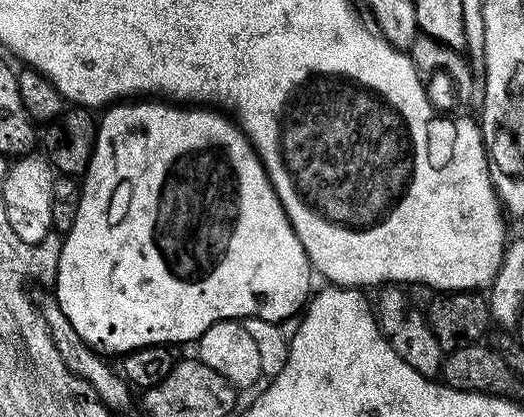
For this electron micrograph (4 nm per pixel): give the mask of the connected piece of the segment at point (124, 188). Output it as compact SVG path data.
M125 99L108 106L101 115L97 121L93 154L83 174L85 182L82 180L79 185L78 213L69 233L64 234L62 241L65 242L57 257L57 293L55 292L56 303L63 315L67 315L71 327L79 331L89 348L105 355L124 355L132 349L142 349L148 345L178 347L184 341L196 343L207 331L207 327L220 321L258 317L285 323L288 317L296 318L311 297L309 257L279 203L279 195L275 195L263 163L257 158L257 153L246 139L241 126L216 108L182 107L161 99Z

